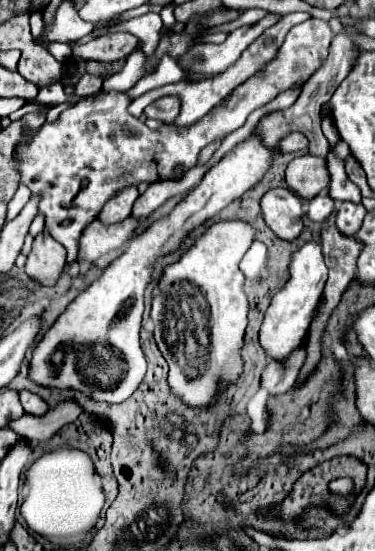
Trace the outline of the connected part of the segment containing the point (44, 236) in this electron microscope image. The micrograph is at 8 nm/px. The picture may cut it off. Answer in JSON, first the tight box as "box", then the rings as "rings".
{"box":[25,229,67,285],"rings":[[[43,229],[33,239],[33,249],[27,257],[25,273],[35,283],[53,285],[63,271],[65,257],[67,257],[67,249],[63,249],[63,245],[55,241],[47,229]]]}

